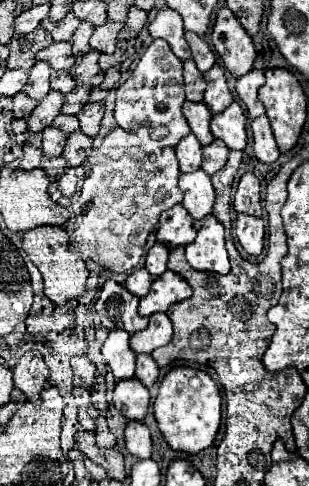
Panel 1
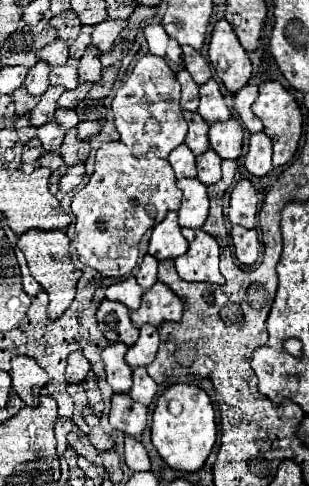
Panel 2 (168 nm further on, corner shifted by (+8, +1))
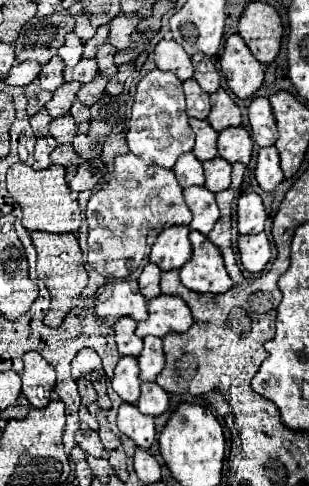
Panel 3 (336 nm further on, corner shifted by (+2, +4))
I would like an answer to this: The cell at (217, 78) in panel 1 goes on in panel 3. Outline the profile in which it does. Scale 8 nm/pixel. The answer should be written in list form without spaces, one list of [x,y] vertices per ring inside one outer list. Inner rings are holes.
[[[218,90],[214,94],[210,94],[210,104],[212,104],[212,110],[208,114],[208,122],[212,128],[216,128],[218,132],[222,128],[228,128],[228,126],[238,126],[242,124],[242,114],[240,114],[240,108],[236,106],[236,102],[226,94],[226,90]]]

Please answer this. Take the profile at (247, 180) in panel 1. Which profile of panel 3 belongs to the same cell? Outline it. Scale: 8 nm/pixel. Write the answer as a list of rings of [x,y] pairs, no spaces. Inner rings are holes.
[[[244,192],[238,198],[238,232],[258,234],[264,230],[266,210],[262,198],[256,192]]]

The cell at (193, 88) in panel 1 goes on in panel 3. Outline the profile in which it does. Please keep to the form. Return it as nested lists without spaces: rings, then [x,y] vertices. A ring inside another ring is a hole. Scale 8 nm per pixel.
[[[186,80],[184,82],[184,94],[186,94],[186,112],[192,118],[206,118],[210,112],[210,98],[208,94],[200,88],[196,80]]]

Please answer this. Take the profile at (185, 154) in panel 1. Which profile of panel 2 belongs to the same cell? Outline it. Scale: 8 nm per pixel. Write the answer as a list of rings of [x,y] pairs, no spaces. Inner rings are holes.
[[[180,145],[176,147],[170,157],[168,157],[174,173],[176,173],[176,179],[184,179],[184,177],[196,177],[196,165],[194,165],[194,153],[186,147],[186,145]]]

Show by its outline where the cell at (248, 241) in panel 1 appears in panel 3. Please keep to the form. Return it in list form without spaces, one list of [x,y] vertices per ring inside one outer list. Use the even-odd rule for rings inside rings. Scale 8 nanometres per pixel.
[[[264,232],[260,234],[240,234],[238,236],[238,250],[242,266],[248,272],[260,272],[270,260],[270,242]]]

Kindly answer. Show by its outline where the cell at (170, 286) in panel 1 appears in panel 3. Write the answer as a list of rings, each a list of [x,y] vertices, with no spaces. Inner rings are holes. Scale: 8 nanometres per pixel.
[[[160,294],[148,302],[148,320],[138,322],[136,334],[140,338],[152,336],[166,336],[168,332],[186,332],[192,326],[192,314],[186,302],[178,296]]]

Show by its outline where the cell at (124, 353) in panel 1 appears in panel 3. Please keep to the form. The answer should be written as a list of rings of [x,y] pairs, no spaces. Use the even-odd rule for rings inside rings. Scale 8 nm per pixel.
[[[122,356],[116,364],[116,372],[112,378],[112,388],[120,394],[124,402],[136,404],[140,396],[140,376],[138,362],[134,356]]]

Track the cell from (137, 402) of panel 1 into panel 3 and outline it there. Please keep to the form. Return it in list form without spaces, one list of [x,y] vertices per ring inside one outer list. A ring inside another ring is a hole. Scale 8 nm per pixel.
[[[122,402],[118,408],[118,430],[132,438],[136,446],[150,448],[154,442],[154,418],[142,414],[134,404]]]

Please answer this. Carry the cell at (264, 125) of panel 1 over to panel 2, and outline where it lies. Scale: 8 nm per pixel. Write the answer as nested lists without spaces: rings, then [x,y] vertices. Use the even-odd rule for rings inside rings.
[[[266,133],[250,135],[250,145],[244,159],[244,167],[254,177],[264,177],[272,171],[272,143]]]

